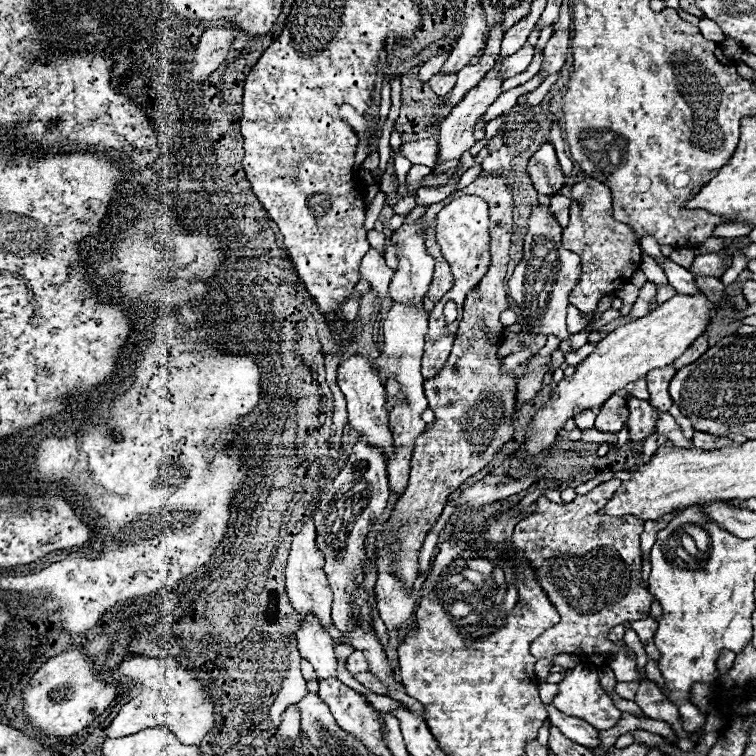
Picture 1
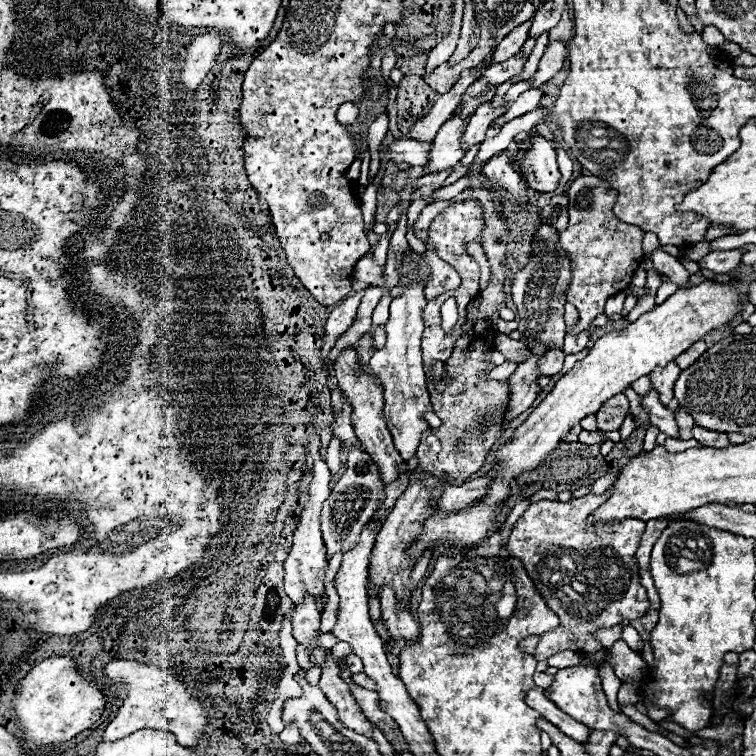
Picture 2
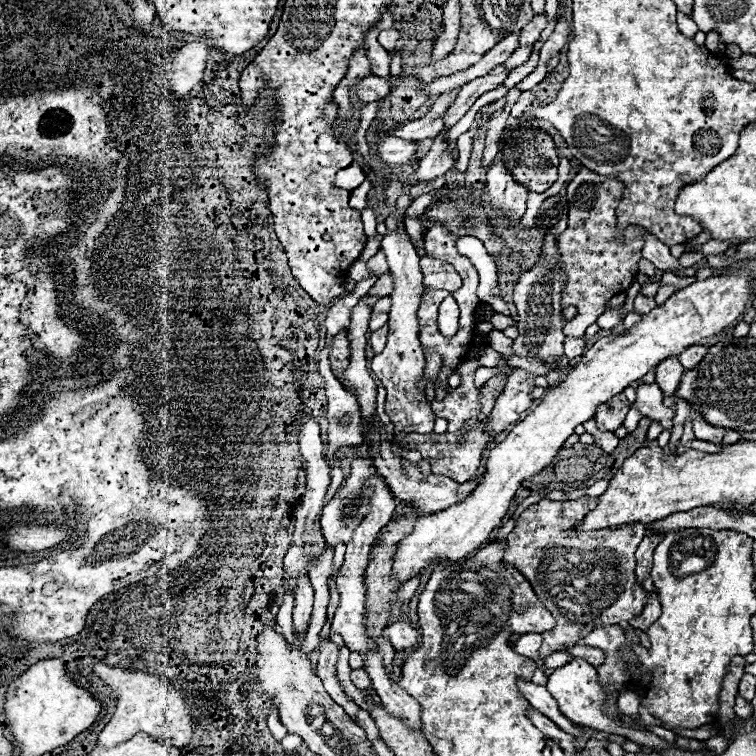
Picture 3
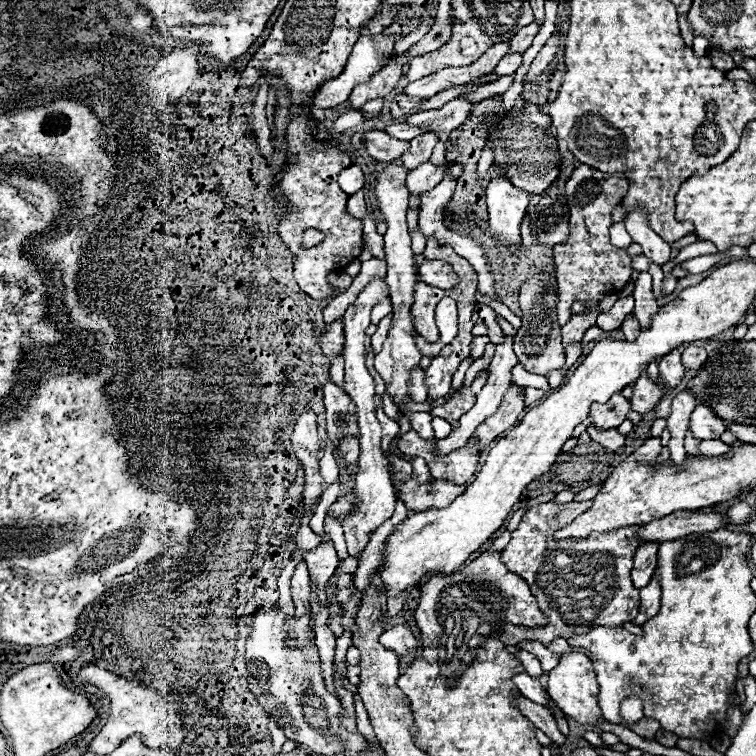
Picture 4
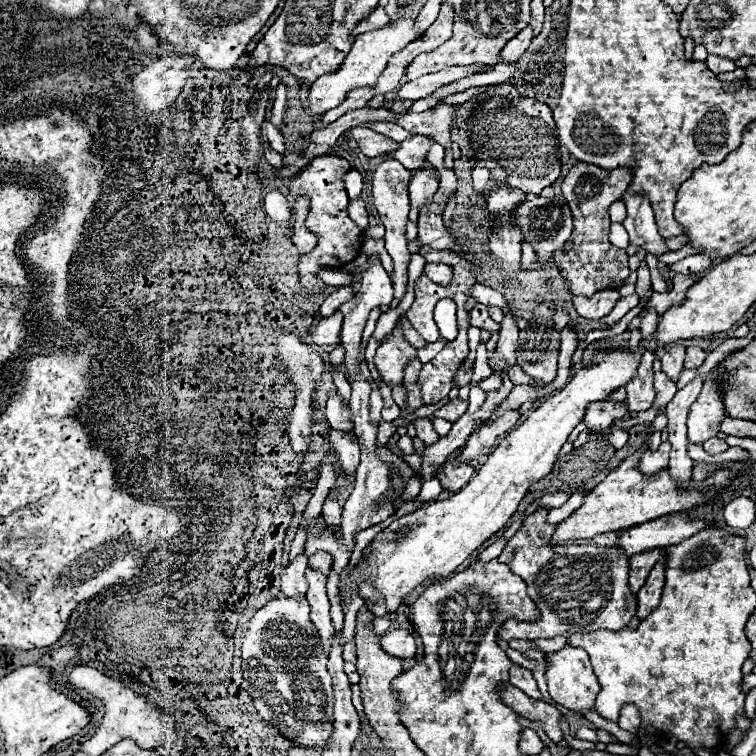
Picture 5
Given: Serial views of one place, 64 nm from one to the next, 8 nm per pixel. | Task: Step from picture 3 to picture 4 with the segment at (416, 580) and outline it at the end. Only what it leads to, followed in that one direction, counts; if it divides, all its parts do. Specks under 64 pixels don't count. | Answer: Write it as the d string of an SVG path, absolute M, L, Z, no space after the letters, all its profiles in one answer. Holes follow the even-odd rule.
M404 590L400 596L388 598L388 616L396 616L396 614L402 610L402 606L404 606L406 600L408 600L408 594L410 594L410 590Z

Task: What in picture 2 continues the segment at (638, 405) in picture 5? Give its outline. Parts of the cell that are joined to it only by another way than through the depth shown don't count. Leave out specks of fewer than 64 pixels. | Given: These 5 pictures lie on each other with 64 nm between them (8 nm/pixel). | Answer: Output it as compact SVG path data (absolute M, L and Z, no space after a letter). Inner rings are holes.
M650 390L650 392L642 398L642 404L646 406L646 410L648 410L648 414L650 414L652 426L656 426L660 432L666 432L670 438L680 440L680 432L678 432L678 424L676 424L676 420L674 420L674 414L658 402L658 394L656 394L654 390Z

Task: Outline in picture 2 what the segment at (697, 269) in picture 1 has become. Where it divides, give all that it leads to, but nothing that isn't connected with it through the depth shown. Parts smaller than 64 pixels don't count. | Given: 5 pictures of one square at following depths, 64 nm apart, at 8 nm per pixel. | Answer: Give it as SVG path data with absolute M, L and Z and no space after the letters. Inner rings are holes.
M716 250L706 254L704 258L698 260L700 270L712 270L714 274L726 274L730 270L734 270L742 260L742 250Z

